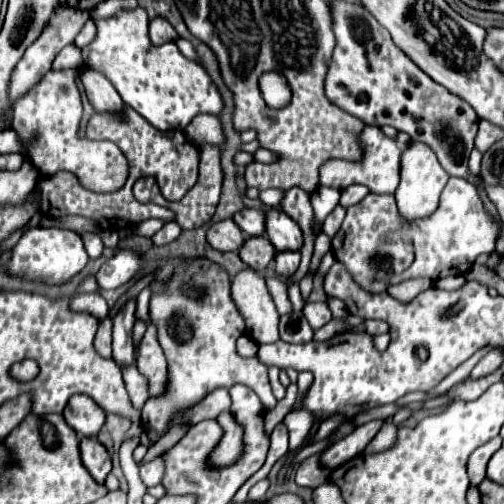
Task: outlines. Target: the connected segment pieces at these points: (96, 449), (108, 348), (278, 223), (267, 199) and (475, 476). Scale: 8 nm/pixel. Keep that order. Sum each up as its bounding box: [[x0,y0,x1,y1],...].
[[81,438,111,484],[93,318,112,358],[267,210,303,252],[259,188,285,206],[467,436,501,486]]

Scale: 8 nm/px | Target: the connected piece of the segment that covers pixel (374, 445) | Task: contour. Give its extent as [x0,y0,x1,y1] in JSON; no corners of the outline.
[363,422,397,452]

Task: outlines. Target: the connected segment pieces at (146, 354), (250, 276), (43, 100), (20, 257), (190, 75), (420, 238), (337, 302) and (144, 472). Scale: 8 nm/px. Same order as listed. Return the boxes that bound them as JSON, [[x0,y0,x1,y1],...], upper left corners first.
[[137,324,167,396],[231,268,279,344],[13,68,127,192],[7,228,89,284],[83,10,223,130],[331,178,499,294],[327,297,349,318],[139,456,165,486]]

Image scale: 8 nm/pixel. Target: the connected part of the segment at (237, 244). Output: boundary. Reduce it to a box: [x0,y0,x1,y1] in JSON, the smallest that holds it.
[207,220,245,250]

